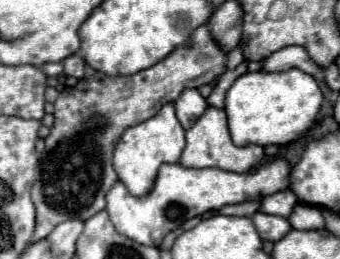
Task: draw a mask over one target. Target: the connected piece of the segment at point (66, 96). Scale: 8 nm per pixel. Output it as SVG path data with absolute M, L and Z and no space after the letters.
M205 23L193 33L187 49L175 49L167 59L149 69L117 77L95 73L91 79L81 79L75 87L61 91L53 105L55 123L51 135L45 139L41 179L31 189L31 199L37 209L33 241L45 239L55 225L71 217L85 221L105 209L105 195L117 183L111 159L123 131L153 117L163 105L173 103L183 89L209 85L225 71L227 53L213 41L209 25Z

